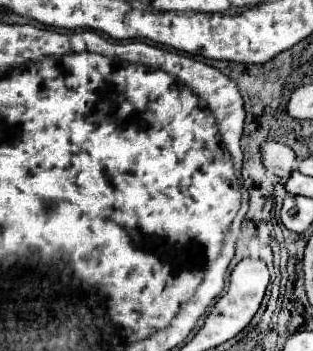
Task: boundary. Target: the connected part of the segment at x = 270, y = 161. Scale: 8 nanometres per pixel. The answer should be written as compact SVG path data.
M268 140L262 144L262 160L264 160L266 168L274 168L274 172L286 180L290 176L290 172L294 170L296 154L292 148Z

